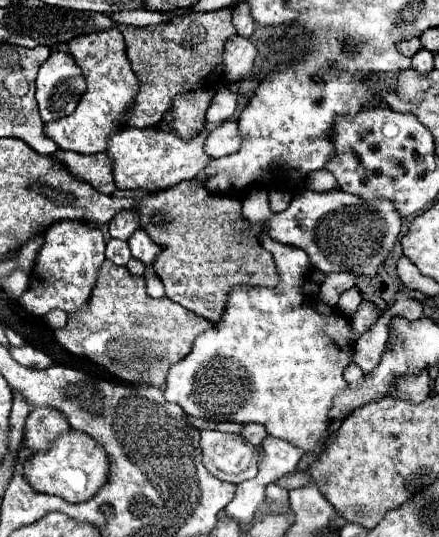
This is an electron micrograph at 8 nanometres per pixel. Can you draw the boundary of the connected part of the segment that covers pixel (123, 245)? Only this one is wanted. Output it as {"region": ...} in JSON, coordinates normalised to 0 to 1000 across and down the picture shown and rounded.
{"region":[[[248,445],[244,449],[244,467],[239,467],[244,482],[257,486],[262,493],[289,493],[289,486],[298,482],[298,467],[289,449],[276,445]]]}

